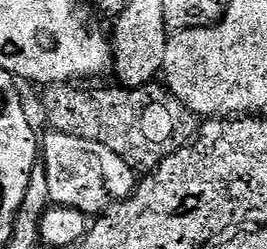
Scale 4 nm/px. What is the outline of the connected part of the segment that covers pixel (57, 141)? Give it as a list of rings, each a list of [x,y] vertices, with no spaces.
[[[55,131],[42,141],[42,168],[44,181],[48,185],[48,200],[53,206],[75,209],[83,215],[99,215],[108,208],[112,189],[120,185],[120,180],[130,173],[121,157],[101,151],[91,141],[78,139]]]

